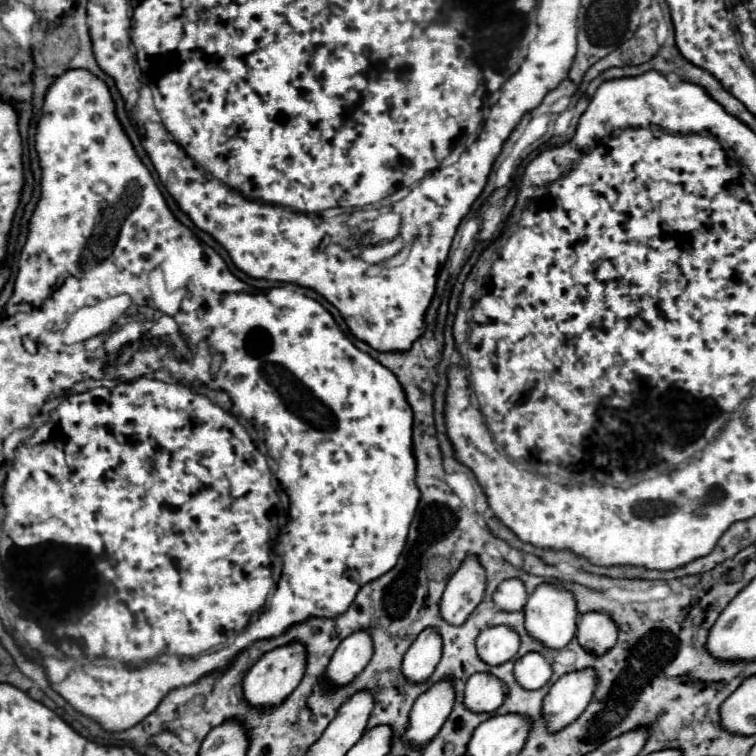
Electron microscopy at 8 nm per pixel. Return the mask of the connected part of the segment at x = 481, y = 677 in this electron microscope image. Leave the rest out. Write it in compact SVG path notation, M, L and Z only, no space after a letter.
M475 673L465 687L465 705L477 713L493 713L503 703L503 681L495 675Z

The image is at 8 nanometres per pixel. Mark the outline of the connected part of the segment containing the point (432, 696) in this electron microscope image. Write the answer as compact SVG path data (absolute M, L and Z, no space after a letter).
M439 679L435 687L429 687L417 697L409 715L405 741L415 747L423 747L427 741L431 741L447 721L453 703L455 687L451 687L451 679Z

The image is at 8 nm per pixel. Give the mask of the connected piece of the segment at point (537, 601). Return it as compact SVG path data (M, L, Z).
M541 583L533 591L533 595L529 595L523 611L525 611L525 627L527 627L527 631L535 639L545 643L547 647L561 649L575 637L579 611L577 611L577 599L575 599L575 595L571 591L559 589L557 585L551 585L551 583Z

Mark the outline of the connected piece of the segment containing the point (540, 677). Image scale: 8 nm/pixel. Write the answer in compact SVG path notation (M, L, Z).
M531 651L515 661L515 677L525 689L539 689L543 687L553 675L553 667L547 657Z

